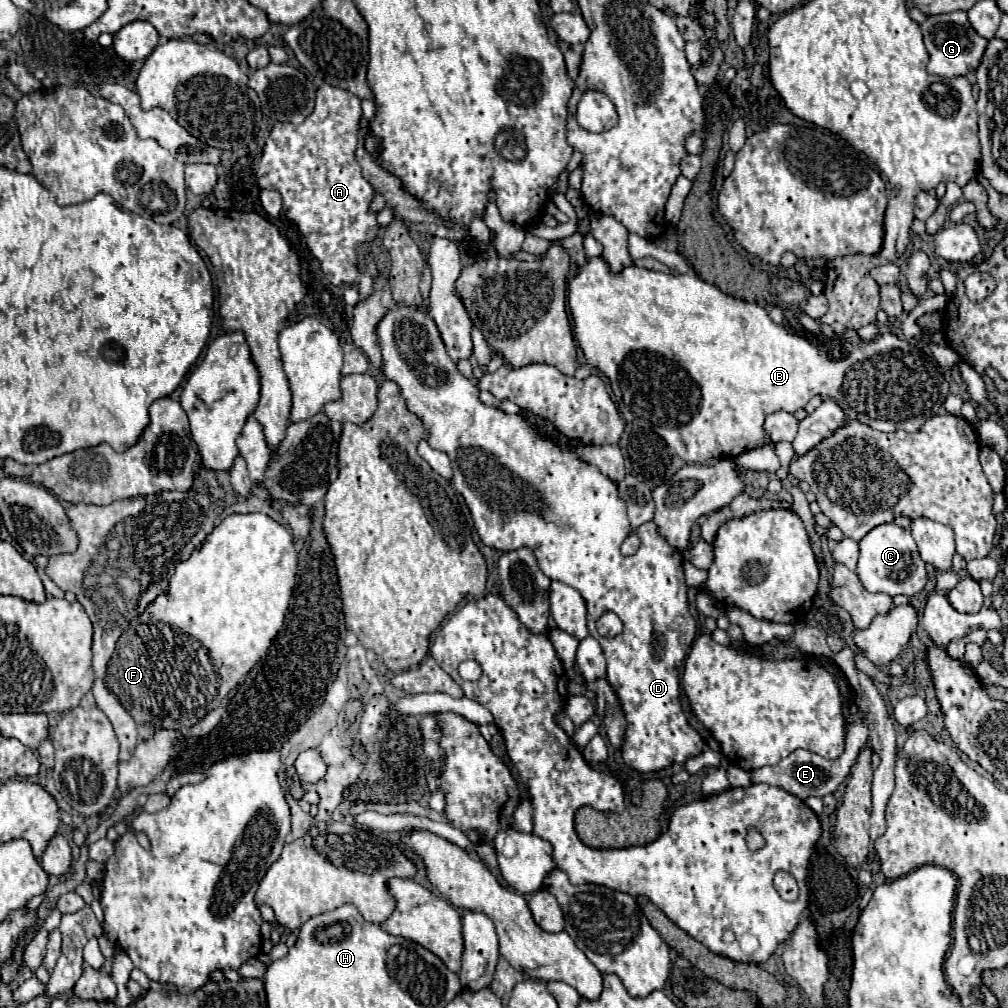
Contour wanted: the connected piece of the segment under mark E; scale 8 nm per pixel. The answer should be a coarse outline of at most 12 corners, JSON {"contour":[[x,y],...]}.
{"contour":[[860,715],[846,749],[824,759],[798,749],[778,765],[750,771],[800,799],[834,793],[868,741]]}

